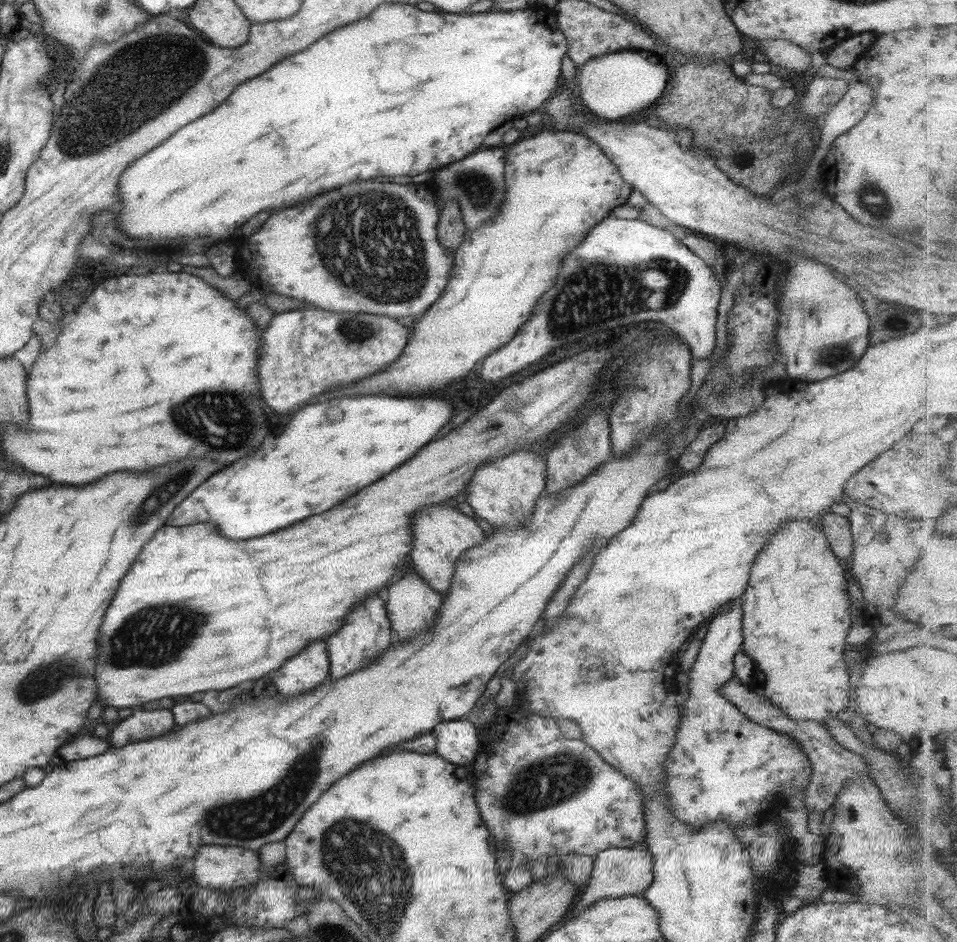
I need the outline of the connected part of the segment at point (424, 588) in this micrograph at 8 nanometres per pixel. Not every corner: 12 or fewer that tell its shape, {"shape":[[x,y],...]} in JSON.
{"shape":[[415,572],[386,590],[399,640],[433,626],[442,596]]}

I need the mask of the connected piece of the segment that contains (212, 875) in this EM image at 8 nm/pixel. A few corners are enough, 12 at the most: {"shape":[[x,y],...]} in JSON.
{"shape":[[201,846],[193,880],[219,894],[257,880],[257,856]]}

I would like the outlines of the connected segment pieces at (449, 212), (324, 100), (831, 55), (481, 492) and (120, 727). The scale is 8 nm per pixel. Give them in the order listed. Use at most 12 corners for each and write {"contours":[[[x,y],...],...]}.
{"contours":[[[455,201],[440,205],[437,242],[448,252],[461,244],[465,225]],[[381,4],[118,178],[133,238],[477,150],[558,91],[549,9]],[[859,33],[834,44],[823,54],[824,64],[851,69],[875,41]],[[512,452],[477,468],[474,517],[526,524],[544,492],[546,462]],[[166,709],[125,712],[109,744],[163,736],[173,728]]]}

